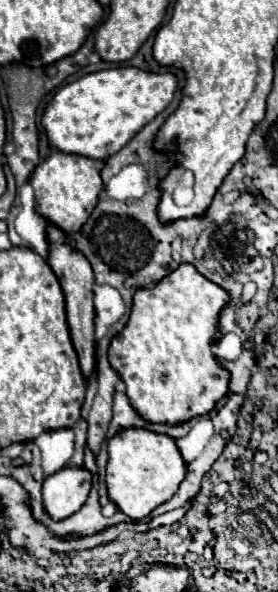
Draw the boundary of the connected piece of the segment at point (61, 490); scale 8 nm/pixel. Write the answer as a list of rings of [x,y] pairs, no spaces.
[[[66,466],[44,480],[44,508],[54,520],[72,516],[82,508],[92,488],[92,474],[86,468]]]

